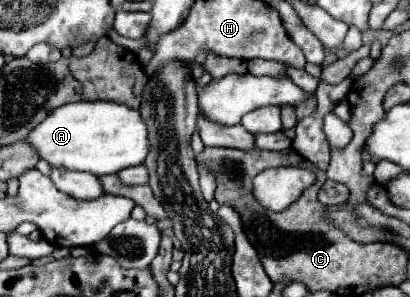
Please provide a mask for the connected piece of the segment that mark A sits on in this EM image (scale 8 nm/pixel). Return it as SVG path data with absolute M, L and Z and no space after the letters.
M78 101L54 109L24 139L40 159L56 169L90 171L98 177L140 165L148 153L146 123L136 109L112 101Z

